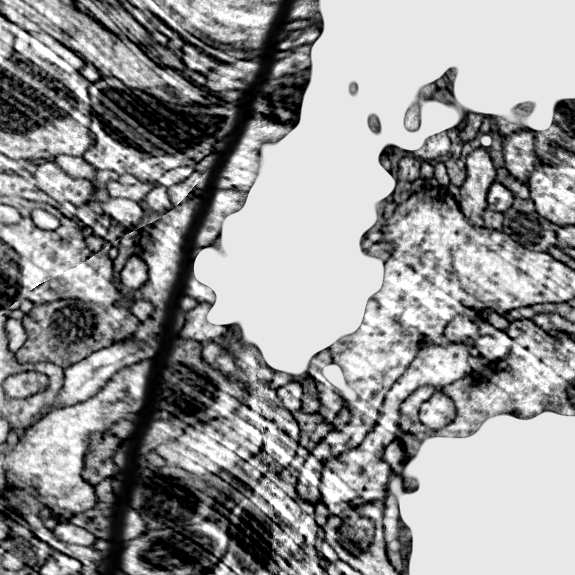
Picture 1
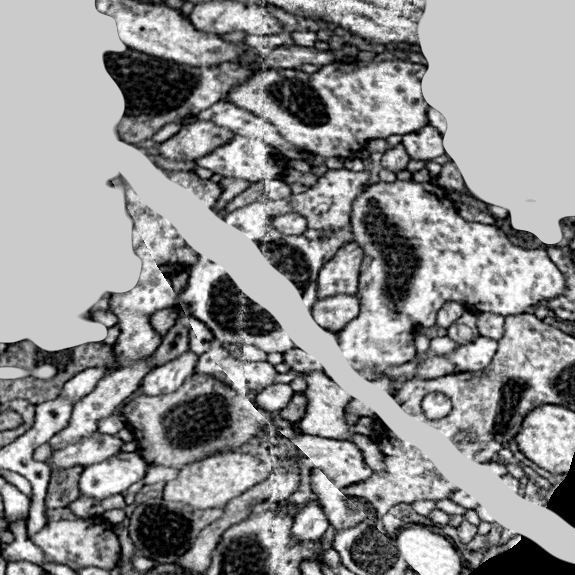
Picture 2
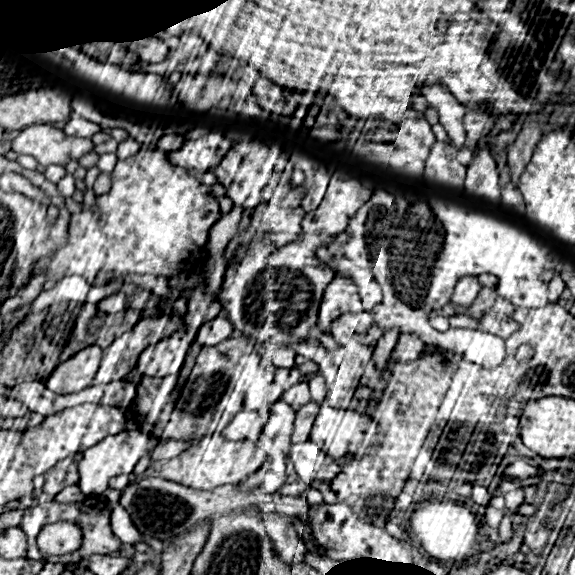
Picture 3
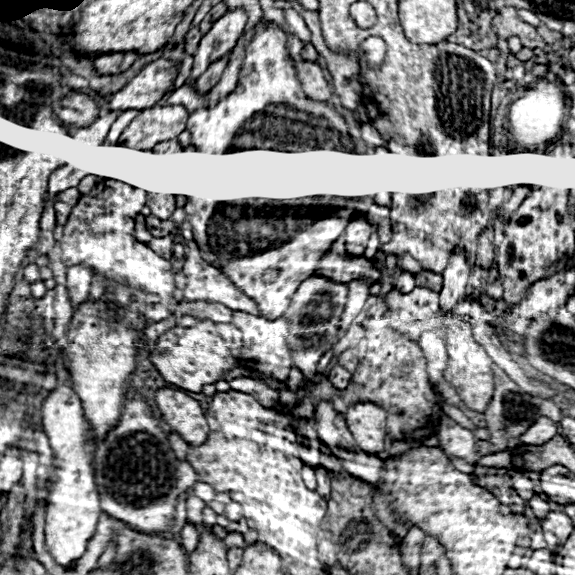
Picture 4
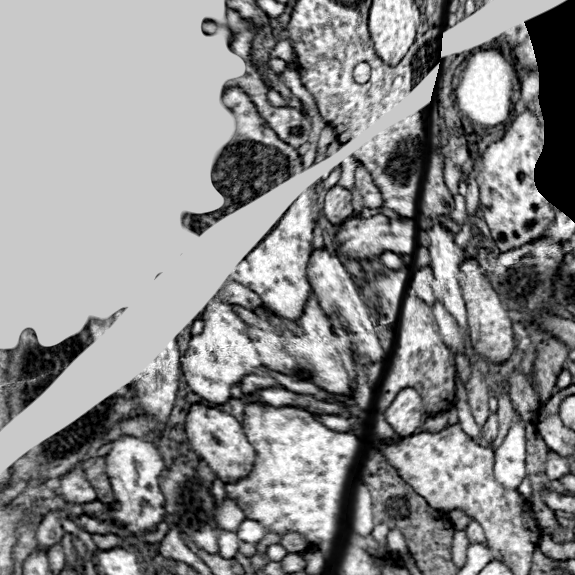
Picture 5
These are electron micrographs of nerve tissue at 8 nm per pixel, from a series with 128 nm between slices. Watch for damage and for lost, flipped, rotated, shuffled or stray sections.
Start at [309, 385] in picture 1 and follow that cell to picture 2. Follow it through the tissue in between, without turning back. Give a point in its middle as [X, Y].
[296, 409]

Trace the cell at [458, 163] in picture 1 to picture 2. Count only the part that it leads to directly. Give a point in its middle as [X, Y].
[452, 177]

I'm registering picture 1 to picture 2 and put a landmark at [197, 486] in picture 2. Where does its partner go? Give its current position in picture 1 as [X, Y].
[199, 456]

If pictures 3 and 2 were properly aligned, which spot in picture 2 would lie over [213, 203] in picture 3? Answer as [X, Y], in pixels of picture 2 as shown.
[207, 184]

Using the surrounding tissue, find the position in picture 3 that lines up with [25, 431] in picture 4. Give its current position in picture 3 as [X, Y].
[170, 61]

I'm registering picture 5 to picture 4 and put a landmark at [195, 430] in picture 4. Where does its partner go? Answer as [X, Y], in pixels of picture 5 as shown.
[236, 454]

